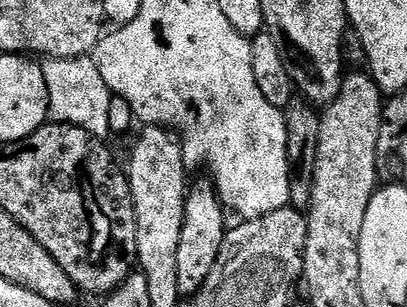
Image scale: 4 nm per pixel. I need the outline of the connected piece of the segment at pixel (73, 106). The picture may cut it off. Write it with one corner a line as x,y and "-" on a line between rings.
91,55
71,56
61,60
45,59
40,64
42,74
46,78
46,90
48,91
48,114
55,123
78,126
86,130
92,136
107,137
107,132
112,128
112,103
114,97
112,91
106,86
102,74
98,74
98,66

